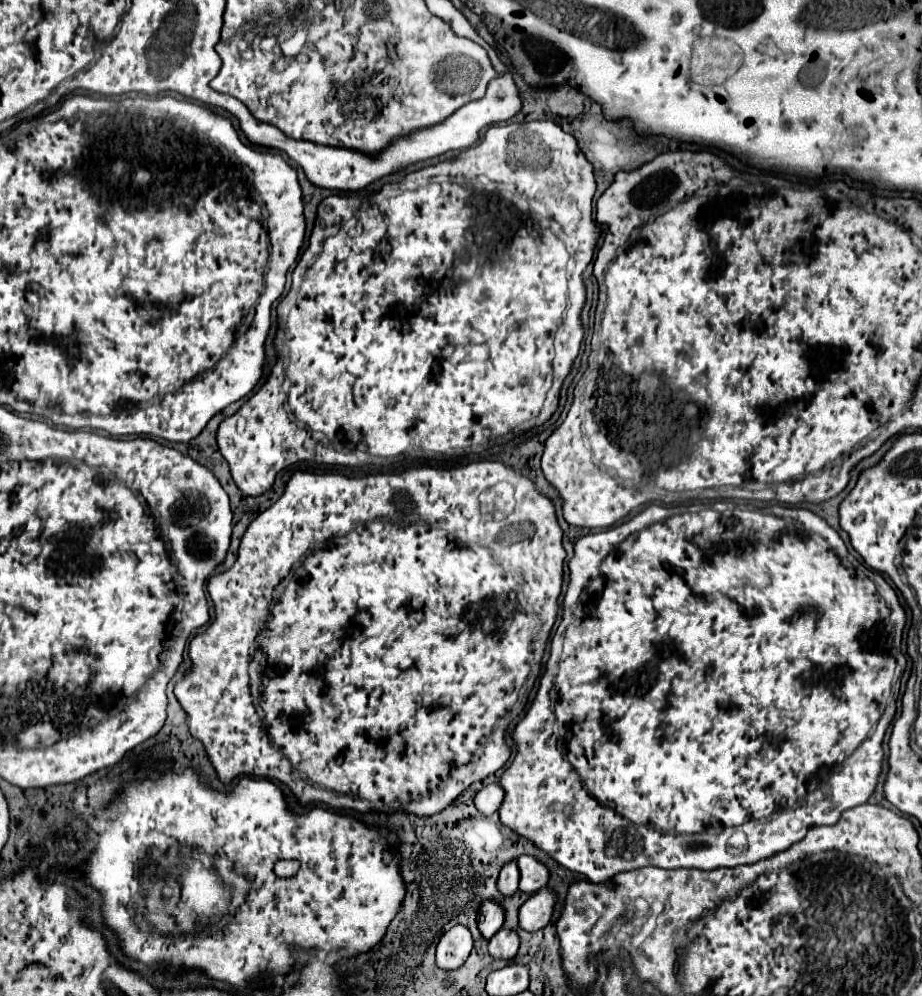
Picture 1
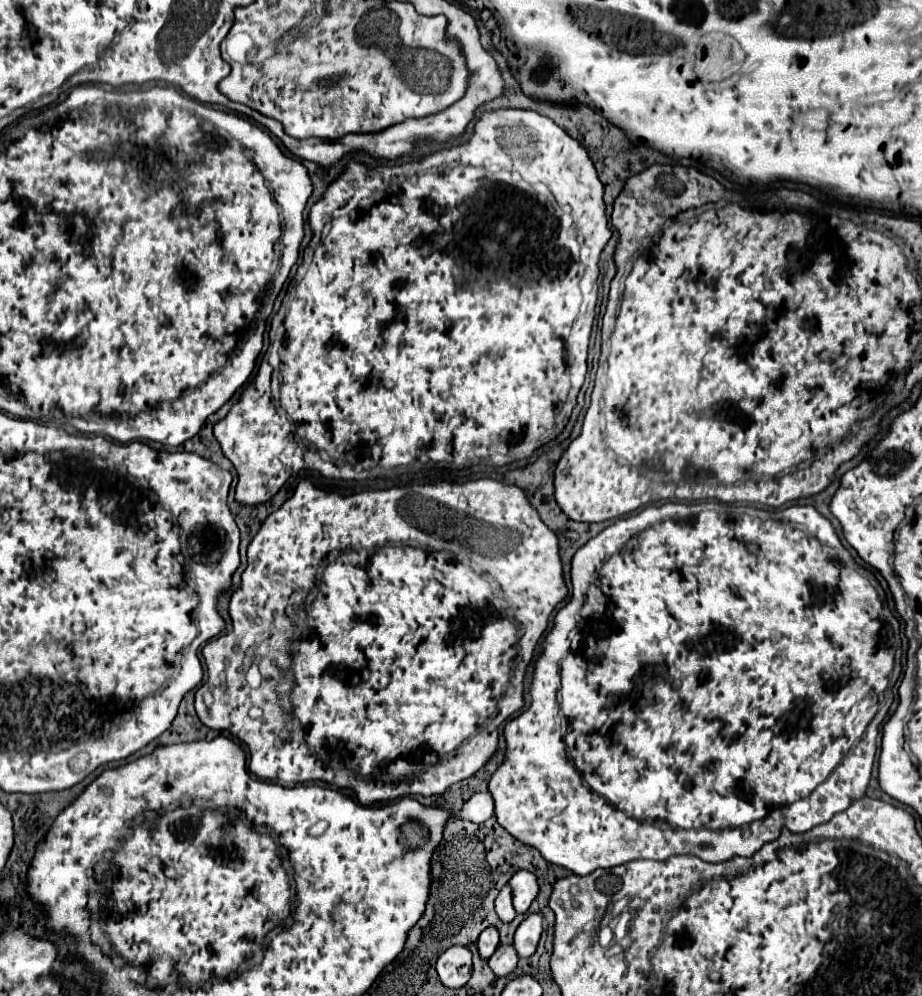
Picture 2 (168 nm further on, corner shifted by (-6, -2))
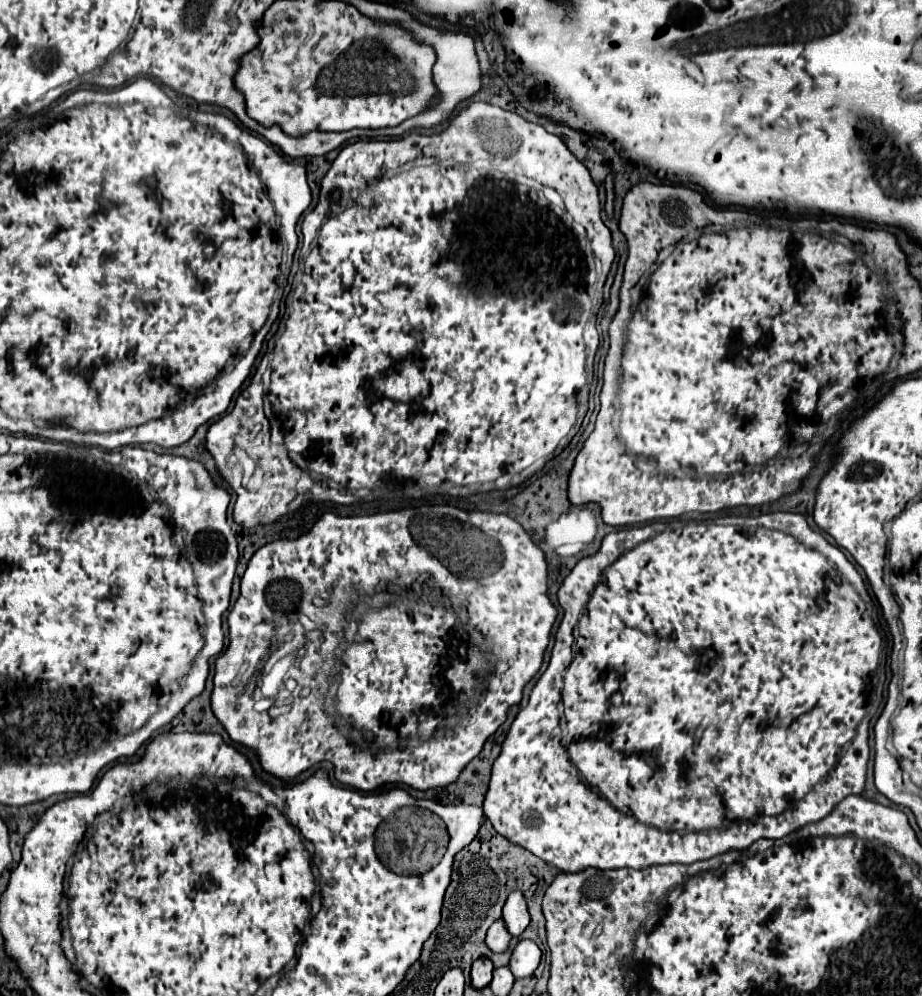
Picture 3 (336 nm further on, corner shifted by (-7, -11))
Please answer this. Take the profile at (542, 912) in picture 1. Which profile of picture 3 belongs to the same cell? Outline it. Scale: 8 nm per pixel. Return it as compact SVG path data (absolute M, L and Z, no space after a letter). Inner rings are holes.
M521 939L511 955L509 967L515 973L515 977L529 977L539 967L541 961L541 949L531 939Z

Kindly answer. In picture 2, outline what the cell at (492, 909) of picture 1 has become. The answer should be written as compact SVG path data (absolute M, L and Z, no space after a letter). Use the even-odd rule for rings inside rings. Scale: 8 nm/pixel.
M490 926L478 938L478 954L482 960L488 960L496 952L496 948L498 948L498 930L494 926Z

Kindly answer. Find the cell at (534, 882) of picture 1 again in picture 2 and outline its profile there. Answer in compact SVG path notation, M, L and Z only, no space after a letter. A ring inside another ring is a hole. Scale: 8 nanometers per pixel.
M516 872L512 878L510 878L510 888L512 888L512 906L518 914L524 914L530 904L534 902L536 894L538 894L538 884L536 884L536 878L532 872Z

